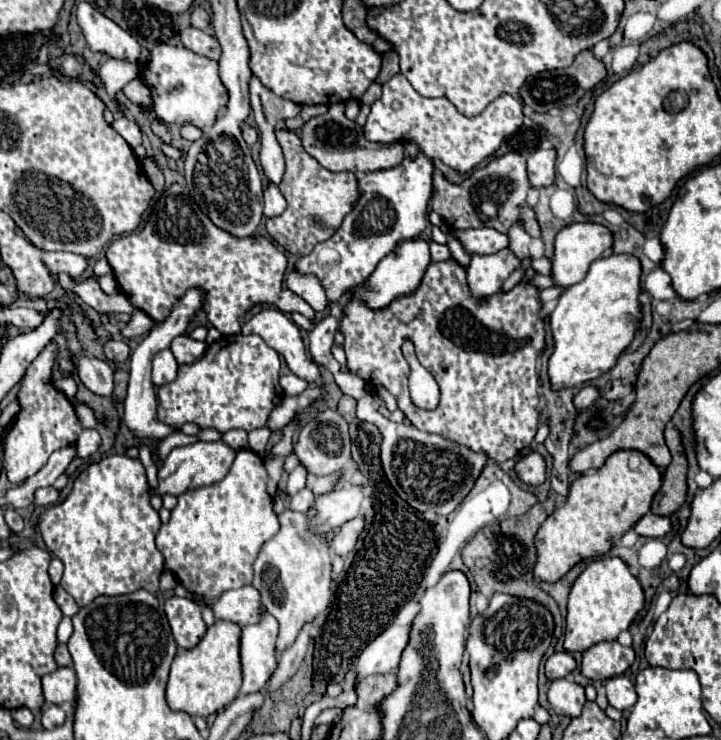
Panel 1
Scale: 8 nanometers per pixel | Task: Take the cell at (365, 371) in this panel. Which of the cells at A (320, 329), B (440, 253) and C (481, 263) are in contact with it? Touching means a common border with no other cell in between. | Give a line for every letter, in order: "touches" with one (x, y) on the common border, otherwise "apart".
A: touches (338, 325)
B: touches (440, 261)
C: touches (472, 292)

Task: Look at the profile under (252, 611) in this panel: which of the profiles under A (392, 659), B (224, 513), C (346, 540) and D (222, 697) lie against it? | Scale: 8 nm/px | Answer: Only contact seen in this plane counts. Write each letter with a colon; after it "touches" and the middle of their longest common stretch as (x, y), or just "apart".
A: apart
B: touches (228, 590)
C: apart
D: touches (231, 622)

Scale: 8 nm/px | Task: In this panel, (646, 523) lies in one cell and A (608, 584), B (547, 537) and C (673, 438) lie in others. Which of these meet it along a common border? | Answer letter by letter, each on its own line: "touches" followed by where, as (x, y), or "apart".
A: apart
B: touches (641, 518)
C: touches (661, 514)

